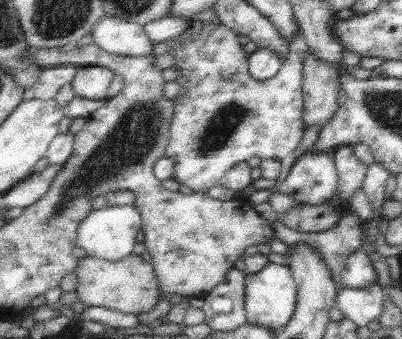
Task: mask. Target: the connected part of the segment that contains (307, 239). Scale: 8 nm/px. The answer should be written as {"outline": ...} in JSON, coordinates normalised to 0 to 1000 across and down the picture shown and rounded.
{"outline":[[[873,622],[851,625],[843,652],[838,652],[828,670],[786,684],[729,681],[729,676],[709,670],[689,646],[677,655],[692,705],[706,711],[721,729],[729,717],[756,717],[774,732],[774,740],[784,743],[784,749],[799,761],[799,773],[803,773],[808,788],[818,796],[823,823],[841,850],[841,858],[853,847],[853,841],[848,841],[851,805],[853,794],[858,794],[863,770],[868,767],[868,758],[896,735],[896,717],[905,693],[903,664],[898,664],[898,658],[903,658],[903,652],[883,637],[883,631],[878,631]]]}

